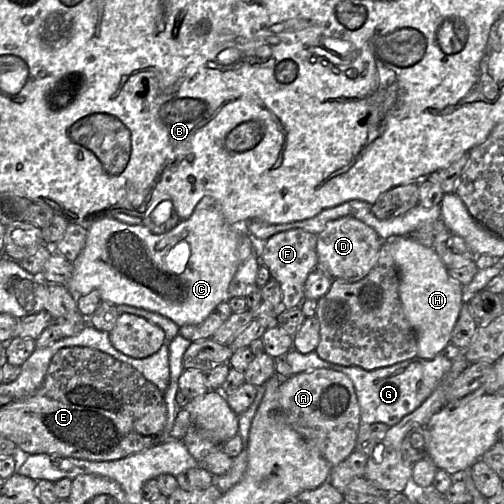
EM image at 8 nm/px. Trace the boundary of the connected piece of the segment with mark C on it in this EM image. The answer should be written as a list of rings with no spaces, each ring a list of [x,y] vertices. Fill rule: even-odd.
[[[204,197],[191,216],[181,220],[172,230],[155,234],[144,225],[128,225],[109,217],[100,217],[87,225],[85,246],[73,264],[73,275],[65,286],[75,296],[97,292],[101,300],[113,305],[125,304],[158,313],[179,327],[199,324],[224,301],[228,301],[228,288],[242,264],[239,250],[241,226],[232,226],[222,216],[217,202]]]

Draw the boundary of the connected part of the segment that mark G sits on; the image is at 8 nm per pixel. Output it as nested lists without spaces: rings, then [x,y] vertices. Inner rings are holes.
[[[295,349],[287,353],[287,362],[292,374],[311,372],[316,369],[332,369],[342,372],[353,383],[360,408],[360,421],[362,424],[384,423],[389,427],[397,424],[403,417],[418,408],[438,387],[445,374],[453,365],[453,361],[439,353],[432,360],[422,359],[418,356],[404,360],[392,366],[367,371],[358,366],[342,366],[322,360],[316,351],[302,354]]]

